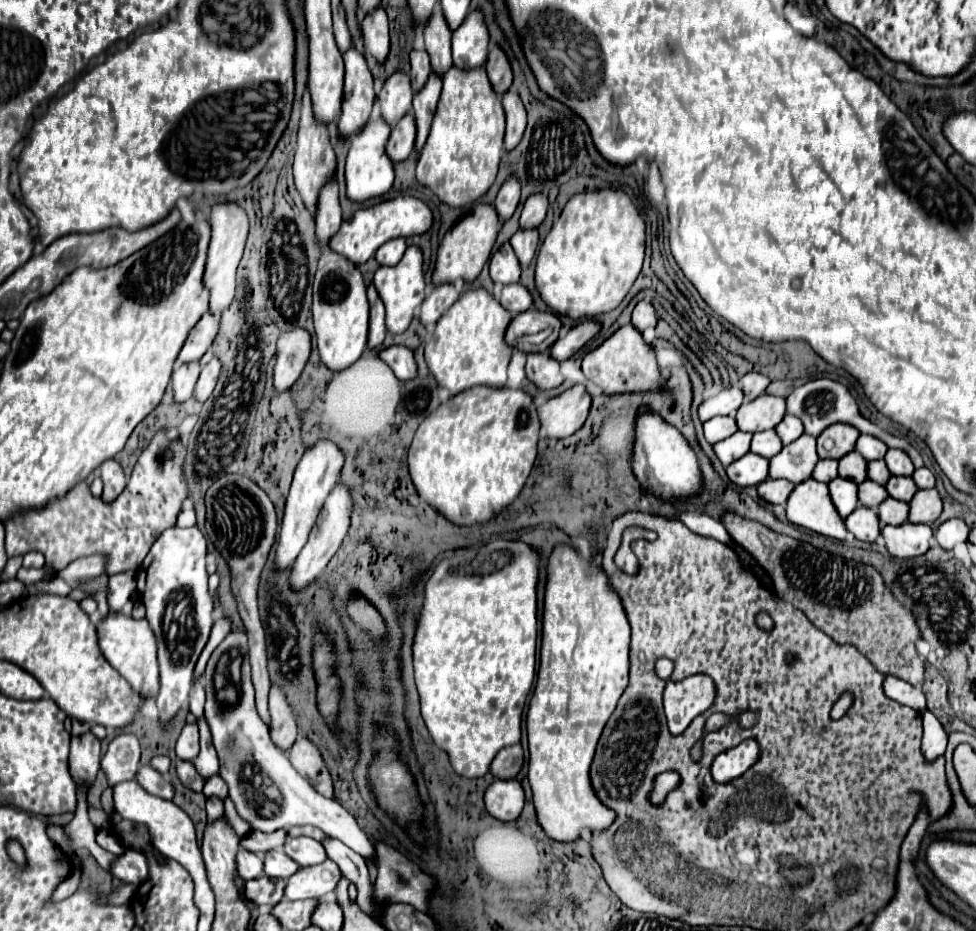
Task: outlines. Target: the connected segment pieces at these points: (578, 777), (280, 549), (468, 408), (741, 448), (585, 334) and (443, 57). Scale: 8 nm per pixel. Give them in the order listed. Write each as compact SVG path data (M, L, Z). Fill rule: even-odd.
M558 545L554 553L550 555L548 561L548 583L546 583L546 599L544 599L544 617L542 617L542 647L540 647L540 669L538 669L538 679L536 679L536 689L530 699L528 715L526 715L526 731L528 731L528 749L530 749L530 787L534 793L534 805L538 813L538 821L544 827L546 835L558 841L576 841L580 837L582 829L588 831L604 831L612 821L614 821L614 811L608 811L602 803L598 803L598 797L594 791L590 791L590 781L588 781L588 769L590 769L590 759L594 757L594 747L600 739L600 733L606 725L608 715L614 711L622 691L626 689L628 683L628 645L630 645L630 625L626 619L626 613L622 611L622 603L618 601L618 595L614 595L614 589L606 583L604 571L600 565L594 563L594 559L584 559L578 555L572 547L568 545Z
M326 439L318 441L316 447L308 449L302 455L302 459L296 467L296 473L294 473L290 495L288 495L286 507L284 507L284 519L282 519L282 525L280 525L280 537L278 537L276 557L274 557L274 571L276 573L282 573L288 567L292 567L294 559L298 557L302 547L306 545L310 529L314 527L314 523L318 519L318 513L320 513L328 493L332 491L332 487L338 479L342 463L344 463L344 455L340 453L340 449L332 441L326 441Z
M476 387L462 391L462 395L448 399L420 423L408 449L408 471L418 497L456 527L470 527L498 517L518 497L530 475L538 431L536 405L522 389L490 391L490 387Z
M736 431L736 433L730 435L728 439L718 441L718 443L714 445L714 453L716 453L716 457L720 459L720 463L722 463L724 467L728 467L732 461L736 461L736 459L740 459L742 455L748 453L750 439L752 439L750 433Z
M584 321L576 327L572 327L564 337L560 337L552 347L550 347L550 357L556 361L564 361L572 357L588 339L592 339L600 331L600 325L594 321Z
M436 7L434 15L430 17L430 21L424 27L424 41L426 41L426 51L430 55L432 73L438 75L440 79L452 67L450 37L452 37L452 31L446 27L446 19L442 19L440 7Z

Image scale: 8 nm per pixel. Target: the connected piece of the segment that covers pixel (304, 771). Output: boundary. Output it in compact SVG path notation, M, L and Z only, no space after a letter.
M298 737L294 747L290 749L290 755L288 755L292 767L304 777L308 779L314 789L326 797L332 797L334 791L332 791L332 779L330 779L330 773L328 769L324 767L322 763L322 755L318 755L318 751L314 751L314 745L308 741L308 739L302 739Z

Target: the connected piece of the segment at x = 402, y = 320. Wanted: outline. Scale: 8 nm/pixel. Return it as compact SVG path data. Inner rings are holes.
M410 245L404 253L404 257L398 261L398 265L394 267L380 267L374 275L374 287L384 303L386 309L386 329L390 333L404 333L410 325L410 321L414 319L414 313L418 311L420 303L424 301L424 289L426 289L426 281L424 281L424 271L422 271L422 253L418 247Z

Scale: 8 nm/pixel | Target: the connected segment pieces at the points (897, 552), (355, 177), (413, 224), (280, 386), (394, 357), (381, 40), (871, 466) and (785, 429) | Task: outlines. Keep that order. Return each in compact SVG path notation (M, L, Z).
M882 525L880 535L884 537L884 545L892 557L910 559L928 551L928 541L932 539L932 529L928 525Z
M382 119L378 121L370 121L362 133L358 133L356 137L352 137L350 141L350 151L346 157L346 197L354 203L364 203L372 197L382 197L390 191L392 181L394 181L394 171L392 171L392 163L384 153L384 145L386 139L390 137L390 125L382 123Z
M396 197L392 201L384 201L366 209L358 209L350 221L344 221L338 229L338 233L330 239L330 247L344 255L350 263L354 265L362 265L366 263L376 249L396 237L410 237L410 235L418 235L418 233L426 233L432 225L432 213L430 209L414 199L414 197Z
M294 329L280 335L276 343L276 365L272 385L276 393L290 389L290 385L302 373L310 355L310 333L306 329Z
M394 345L394 347L388 347L388 349L382 349L380 351L380 359L394 371L394 375L400 379L400 381L412 381L418 377L418 367L416 367L416 361L414 361L414 353L406 347L400 347L400 345Z
M382 7L374 9L372 15L366 15L360 23L362 39L364 39L364 57L374 57L378 63L384 63L388 57L388 17Z
M868 461L868 479L876 481L878 485L884 485L890 477L890 471L884 461Z
M786 413L786 415L782 417L782 421L774 427L774 431L776 431L776 435L780 437L782 445L792 443L794 439L798 439L798 437L802 435L802 421L800 421L798 417Z

